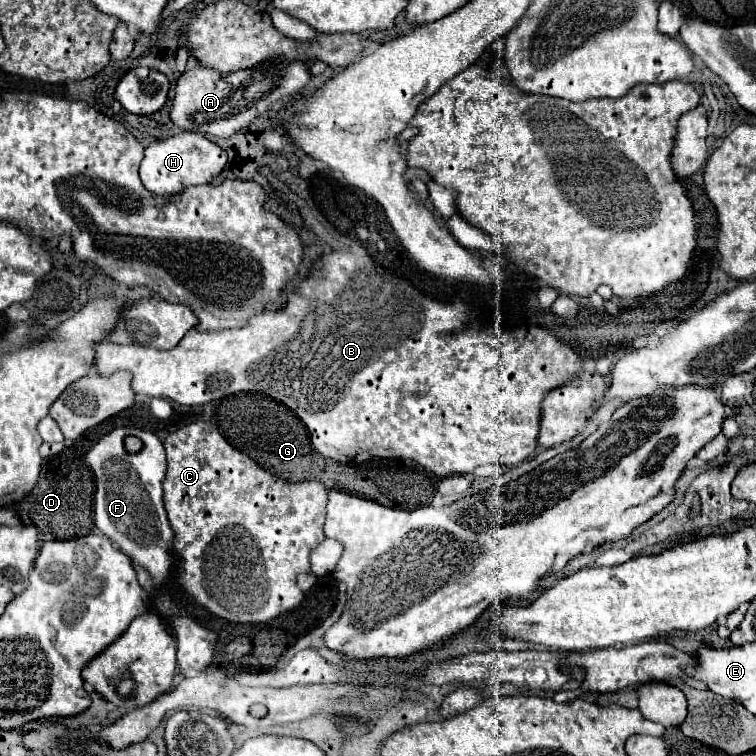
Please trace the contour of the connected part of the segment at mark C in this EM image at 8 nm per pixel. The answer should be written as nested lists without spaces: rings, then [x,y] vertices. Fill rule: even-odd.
[[[192,422],[168,434],[164,440],[168,472],[162,482],[164,508],[174,532],[178,586],[194,604],[234,624],[268,622],[296,608],[304,594],[296,588],[296,576],[310,572],[308,556],[324,540],[324,514],[328,490],[322,482],[284,482],[260,468],[250,456],[232,448],[210,422]]]

